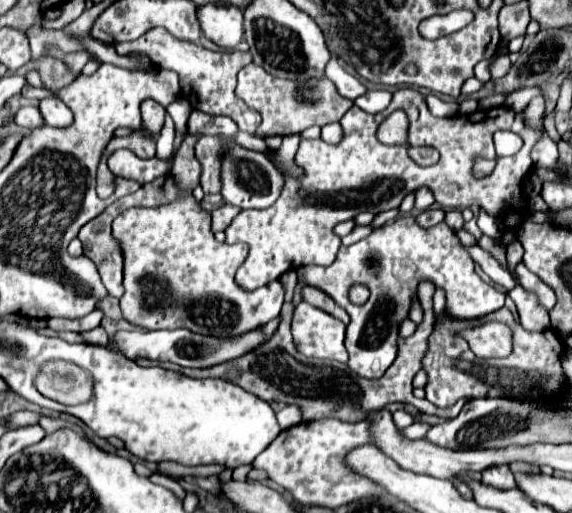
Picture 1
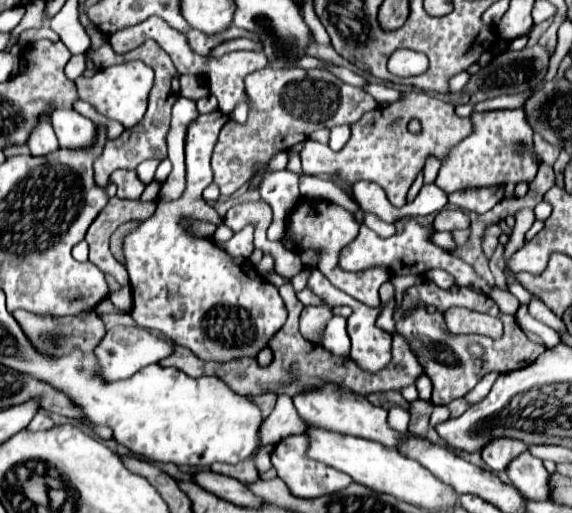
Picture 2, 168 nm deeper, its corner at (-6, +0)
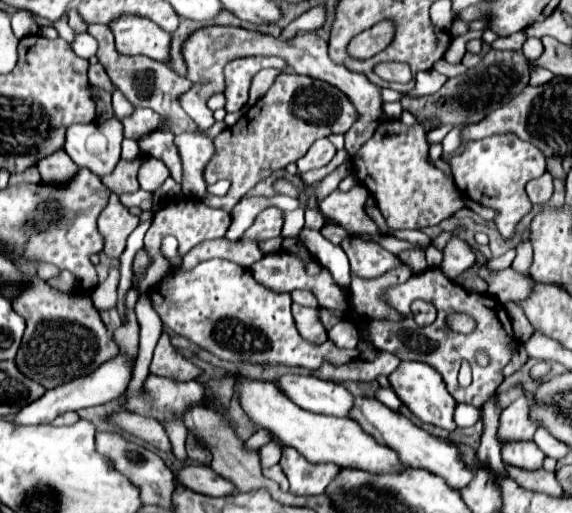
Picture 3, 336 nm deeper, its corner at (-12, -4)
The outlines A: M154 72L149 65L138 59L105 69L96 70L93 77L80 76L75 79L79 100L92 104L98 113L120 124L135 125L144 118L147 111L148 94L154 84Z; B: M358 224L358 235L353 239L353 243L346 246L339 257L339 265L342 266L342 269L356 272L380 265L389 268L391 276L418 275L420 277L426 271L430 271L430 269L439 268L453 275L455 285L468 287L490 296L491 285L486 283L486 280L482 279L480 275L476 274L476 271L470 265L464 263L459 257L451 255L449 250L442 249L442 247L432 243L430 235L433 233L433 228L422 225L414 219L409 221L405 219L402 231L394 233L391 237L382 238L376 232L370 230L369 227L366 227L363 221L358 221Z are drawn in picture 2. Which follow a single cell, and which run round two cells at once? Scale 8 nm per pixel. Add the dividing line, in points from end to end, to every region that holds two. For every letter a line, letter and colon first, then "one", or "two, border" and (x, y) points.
A: one
B: one

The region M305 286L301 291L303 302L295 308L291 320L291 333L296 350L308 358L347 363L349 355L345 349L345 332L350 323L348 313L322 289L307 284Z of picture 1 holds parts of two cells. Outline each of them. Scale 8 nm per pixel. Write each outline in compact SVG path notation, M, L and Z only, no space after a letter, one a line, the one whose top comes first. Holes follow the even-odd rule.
M305 285L306 287L301 291L301 297L303 302L310 303L310 305L316 307L317 309L322 309L326 311L329 315L333 315L335 319L339 319L342 323L347 326L350 323L350 317L346 313L340 304L334 302L334 299L330 298L322 289L310 285Z
M305 302L295 308L291 320L294 346L301 355L308 358L347 363L346 328L345 323L333 315Z

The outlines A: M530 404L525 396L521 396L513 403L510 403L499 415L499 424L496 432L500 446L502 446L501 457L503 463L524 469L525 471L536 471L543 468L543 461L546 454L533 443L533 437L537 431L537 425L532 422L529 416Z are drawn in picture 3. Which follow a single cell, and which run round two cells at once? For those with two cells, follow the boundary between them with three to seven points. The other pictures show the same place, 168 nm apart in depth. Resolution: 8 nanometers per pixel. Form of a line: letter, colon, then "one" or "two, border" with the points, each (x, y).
A: two, border (532, 441), (506, 442), (502, 446)

